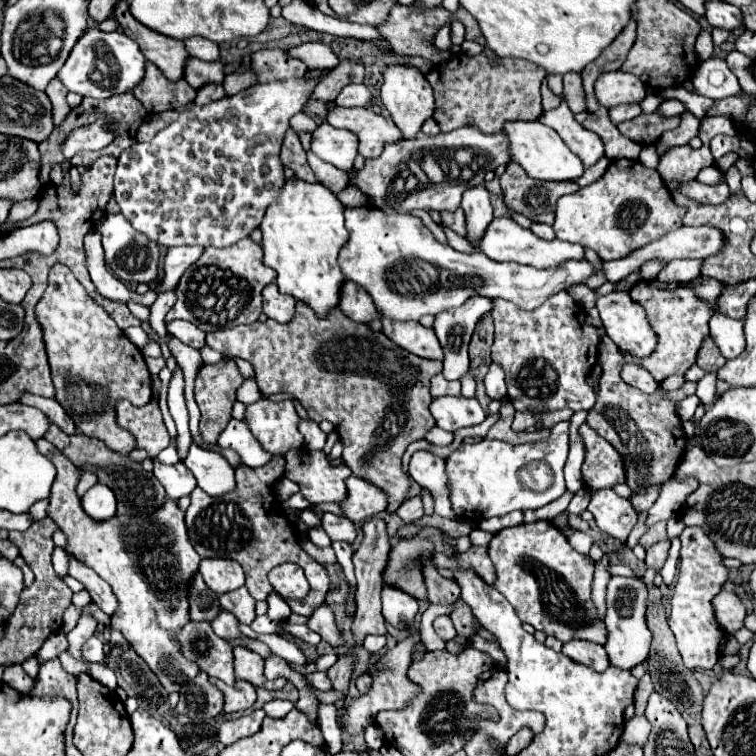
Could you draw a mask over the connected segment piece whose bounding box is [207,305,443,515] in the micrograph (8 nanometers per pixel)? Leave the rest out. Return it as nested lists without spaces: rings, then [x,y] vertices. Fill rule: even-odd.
[[[297,305],[295,317],[287,325],[267,319],[265,323],[255,321],[251,325],[221,329],[207,333],[207,345],[223,355],[235,355],[249,361],[255,369],[255,379],[263,395],[293,395],[301,401],[313,421],[331,421],[343,443],[343,461],[349,465],[353,475],[363,477],[365,481],[373,481],[373,485],[377,485],[387,495],[389,505],[385,511],[389,515],[397,511],[411,489],[411,477],[403,471],[403,453],[413,441],[423,439],[425,433],[435,427],[435,419],[429,413],[429,379],[435,373],[441,373],[441,361],[421,359],[397,347],[383,333],[371,331],[365,323],[351,321],[337,307],[331,309],[327,317],[315,317],[307,305]]]

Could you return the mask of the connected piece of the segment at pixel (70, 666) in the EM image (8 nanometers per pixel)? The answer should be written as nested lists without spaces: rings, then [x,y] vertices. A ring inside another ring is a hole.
[[[63,651],[61,655],[59,655],[59,661],[61,661],[61,665],[63,665],[63,669],[67,671],[67,673],[71,673],[71,675],[77,675],[77,673],[87,673],[87,669],[79,663],[79,661],[75,661],[67,651]]]

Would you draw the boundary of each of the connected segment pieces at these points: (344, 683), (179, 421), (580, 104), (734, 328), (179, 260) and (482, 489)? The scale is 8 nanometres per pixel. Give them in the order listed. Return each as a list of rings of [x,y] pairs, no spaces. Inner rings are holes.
[[[353,655],[339,657],[339,661],[327,671],[327,675],[329,675],[329,679],[331,679],[335,691],[341,691],[343,695],[347,695],[351,671],[353,671]]]
[[[177,365],[171,379],[169,379],[169,389],[167,389],[167,405],[169,405],[169,413],[177,425],[177,453],[179,459],[183,461],[191,443],[191,433],[189,433],[189,411],[185,405],[185,397],[183,397],[183,371]]]
[[[565,73],[563,75],[563,97],[565,97],[571,111],[578,113],[586,110],[585,89],[581,85],[579,73]]]
[[[721,313],[713,315],[711,319],[711,337],[723,357],[733,359],[745,349],[745,337],[743,337],[743,321],[729,319]]]
[[[171,247],[167,249],[167,255],[165,255],[165,263],[163,263],[163,279],[155,285],[155,293],[165,293],[165,291],[171,291],[181,275],[185,273],[185,269],[189,265],[193,265],[203,253],[203,247]]]
[[[569,421],[557,423],[551,429],[551,437],[547,441],[511,445],[511,443],[503,443],[503,441],[483,439],[479,443],[463,443],[455,453],[451,453],[445,459],[451,507],[459,517],[473,519],[473,521],[507,515],[515,509],[519,509],[519,511],[539,509],[565,493],[563,467],[565,467],[567,455],[569,455]],[[533,459],[547,461],[555,473],[555,483],[545,493],[533,493],[517,481],[517,469]]]

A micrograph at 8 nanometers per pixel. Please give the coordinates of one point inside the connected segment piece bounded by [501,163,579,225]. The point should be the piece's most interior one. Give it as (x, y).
(535, 199)

